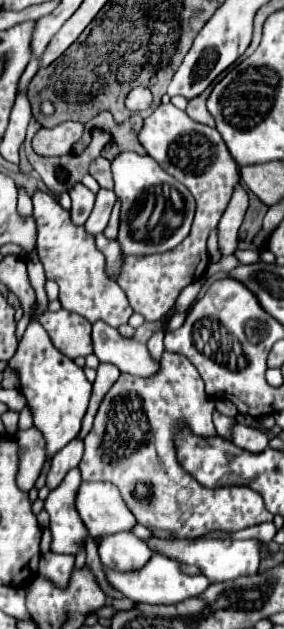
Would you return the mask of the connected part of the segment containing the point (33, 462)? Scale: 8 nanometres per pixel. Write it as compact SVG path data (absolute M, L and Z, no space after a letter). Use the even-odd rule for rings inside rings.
M34 427L26 431L18 431L16 443L18 443L16 483L18 483L18 489L28 493L42 471L42 465L46 459L46 443L42 439L42 433L38 433Z

